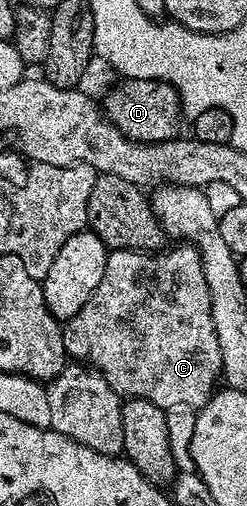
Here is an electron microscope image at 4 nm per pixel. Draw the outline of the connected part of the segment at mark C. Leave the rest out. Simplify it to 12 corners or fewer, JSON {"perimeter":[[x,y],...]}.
{"perimeter":[[192,244],[111,250],[65,320],[119,397],[197,409],[222,373]]}

